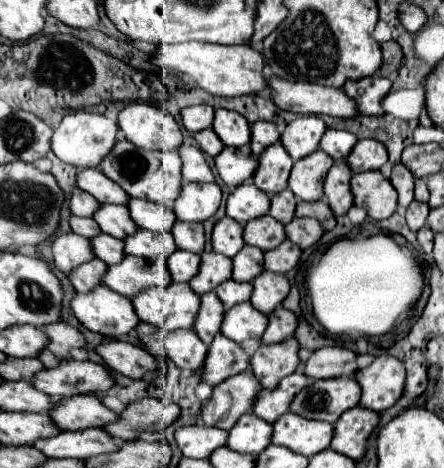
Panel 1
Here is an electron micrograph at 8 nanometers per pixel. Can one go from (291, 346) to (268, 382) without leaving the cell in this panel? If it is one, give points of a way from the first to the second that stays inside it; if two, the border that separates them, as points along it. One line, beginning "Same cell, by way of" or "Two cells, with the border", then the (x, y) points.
Same cell, by way of (274, 369)

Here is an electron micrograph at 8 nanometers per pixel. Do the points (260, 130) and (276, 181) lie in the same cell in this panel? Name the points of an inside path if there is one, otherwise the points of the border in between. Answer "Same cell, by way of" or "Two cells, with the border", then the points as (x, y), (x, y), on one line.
Two cells, with the border (258, 157), (265, 151), (265, 148), (268, 148), (269, 146), (271, 146), (271, 144), (276, 144), (280, 141)

